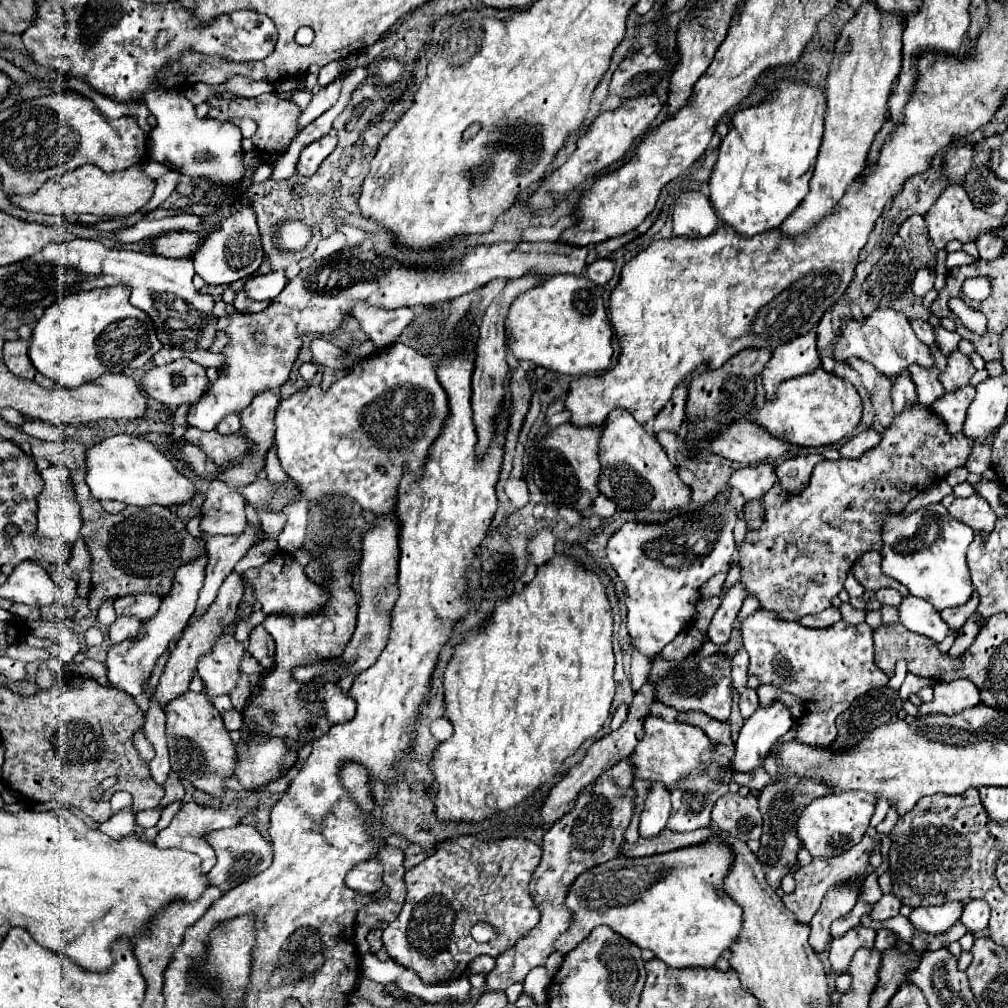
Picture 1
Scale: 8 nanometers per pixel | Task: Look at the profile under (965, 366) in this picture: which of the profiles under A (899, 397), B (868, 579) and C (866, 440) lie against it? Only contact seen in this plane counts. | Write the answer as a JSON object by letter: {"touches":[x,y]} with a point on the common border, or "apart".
{"A":"apart","B":"apart","C":"apart"}

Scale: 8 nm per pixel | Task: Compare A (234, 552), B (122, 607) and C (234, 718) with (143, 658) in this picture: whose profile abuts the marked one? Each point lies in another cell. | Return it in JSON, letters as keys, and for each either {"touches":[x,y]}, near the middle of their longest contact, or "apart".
{"A":{"touches":[202,584]},"B":{"touches":[154,614]},"C":"apart"}

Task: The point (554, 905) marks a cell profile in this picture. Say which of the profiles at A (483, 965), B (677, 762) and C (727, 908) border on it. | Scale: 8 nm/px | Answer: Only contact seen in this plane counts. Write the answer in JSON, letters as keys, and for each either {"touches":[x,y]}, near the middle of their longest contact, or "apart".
{"A":{"touches":[494,967]},"B":{"touches":[634,799]},"C":{"touches":[568,894]}}

